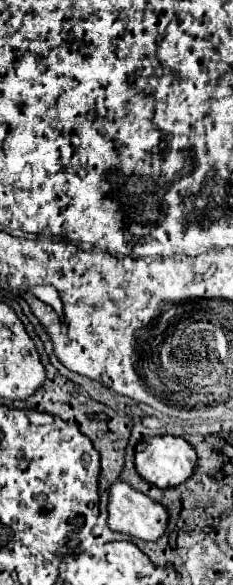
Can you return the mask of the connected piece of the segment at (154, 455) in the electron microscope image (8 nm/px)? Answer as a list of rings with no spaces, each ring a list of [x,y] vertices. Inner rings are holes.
[[[161,435],[145,439],[147,449],[135,453],[137,473],[151,485],[165,489],[185,483],[197,465],[195,449],[181,437]]]

